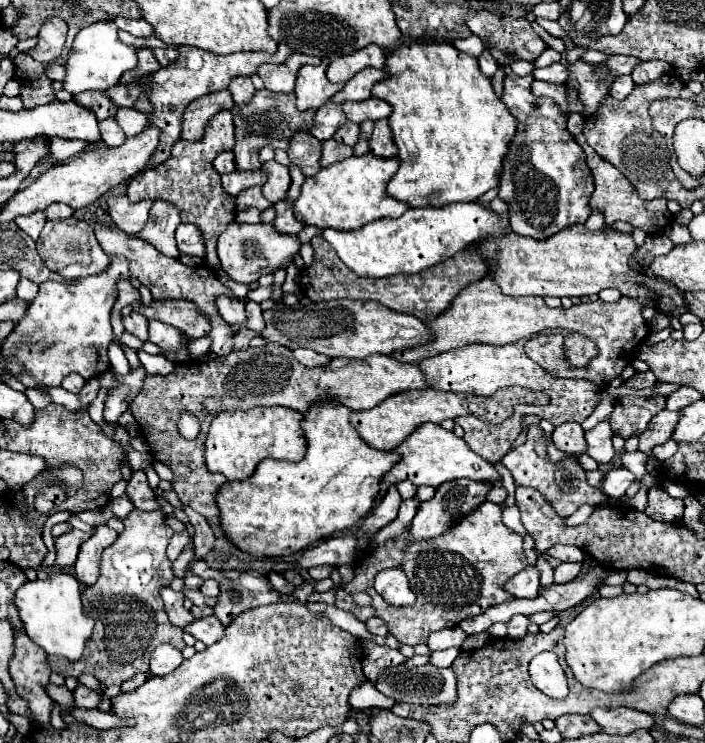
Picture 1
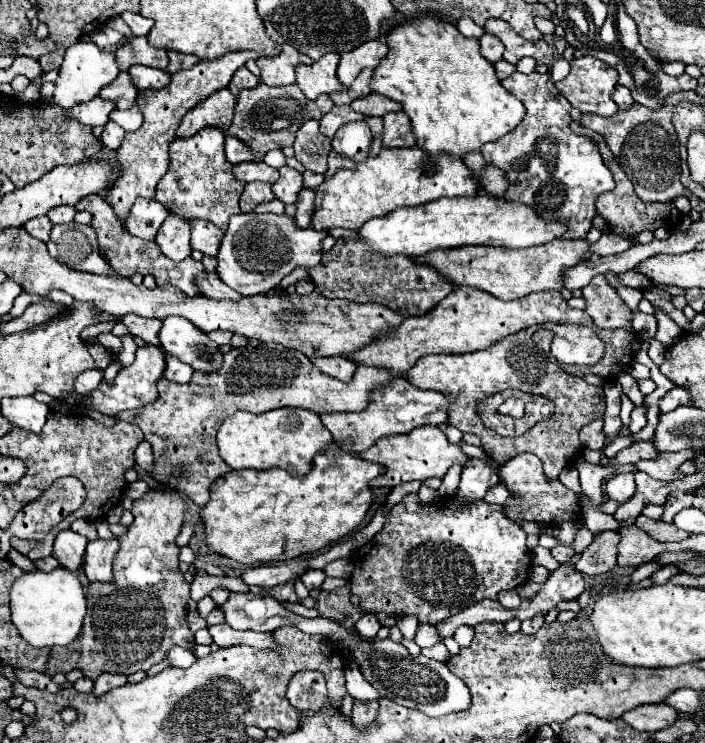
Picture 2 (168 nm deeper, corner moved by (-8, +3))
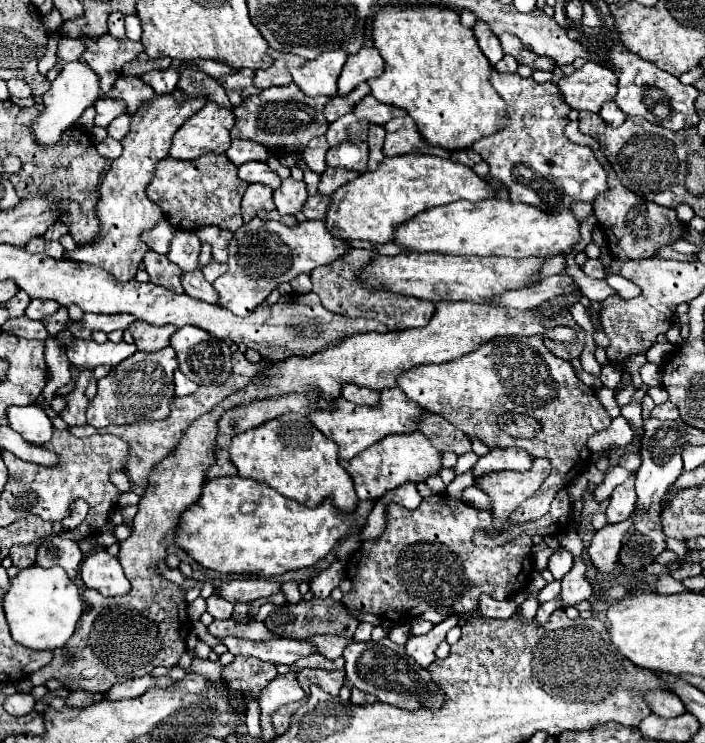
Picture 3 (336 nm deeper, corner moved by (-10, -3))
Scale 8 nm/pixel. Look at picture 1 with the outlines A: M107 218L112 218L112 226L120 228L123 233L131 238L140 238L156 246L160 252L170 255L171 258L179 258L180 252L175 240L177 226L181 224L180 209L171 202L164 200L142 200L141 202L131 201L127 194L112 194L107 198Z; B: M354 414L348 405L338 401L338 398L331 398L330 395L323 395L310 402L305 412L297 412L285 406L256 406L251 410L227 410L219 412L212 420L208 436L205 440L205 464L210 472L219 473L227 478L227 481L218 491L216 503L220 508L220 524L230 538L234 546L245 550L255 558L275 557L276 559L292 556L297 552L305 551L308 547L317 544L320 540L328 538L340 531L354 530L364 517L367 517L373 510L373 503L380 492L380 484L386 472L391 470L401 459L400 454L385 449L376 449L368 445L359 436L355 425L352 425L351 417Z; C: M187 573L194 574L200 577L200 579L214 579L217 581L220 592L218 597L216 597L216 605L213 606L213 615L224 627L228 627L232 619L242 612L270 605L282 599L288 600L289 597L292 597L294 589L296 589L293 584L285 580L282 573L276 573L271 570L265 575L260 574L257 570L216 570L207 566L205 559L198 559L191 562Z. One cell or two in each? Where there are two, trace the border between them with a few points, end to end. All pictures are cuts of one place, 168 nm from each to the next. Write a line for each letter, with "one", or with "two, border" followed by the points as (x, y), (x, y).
A: two, border (153, 201), (147, 220), (137, 231), (126, 234)
B: two, border (301, 413), (299, 424), (305, 451), (298, 461), (266, 457), (248, 478), (227, 481)
C: two, border (266, 575), (271, 585), (288, 597)

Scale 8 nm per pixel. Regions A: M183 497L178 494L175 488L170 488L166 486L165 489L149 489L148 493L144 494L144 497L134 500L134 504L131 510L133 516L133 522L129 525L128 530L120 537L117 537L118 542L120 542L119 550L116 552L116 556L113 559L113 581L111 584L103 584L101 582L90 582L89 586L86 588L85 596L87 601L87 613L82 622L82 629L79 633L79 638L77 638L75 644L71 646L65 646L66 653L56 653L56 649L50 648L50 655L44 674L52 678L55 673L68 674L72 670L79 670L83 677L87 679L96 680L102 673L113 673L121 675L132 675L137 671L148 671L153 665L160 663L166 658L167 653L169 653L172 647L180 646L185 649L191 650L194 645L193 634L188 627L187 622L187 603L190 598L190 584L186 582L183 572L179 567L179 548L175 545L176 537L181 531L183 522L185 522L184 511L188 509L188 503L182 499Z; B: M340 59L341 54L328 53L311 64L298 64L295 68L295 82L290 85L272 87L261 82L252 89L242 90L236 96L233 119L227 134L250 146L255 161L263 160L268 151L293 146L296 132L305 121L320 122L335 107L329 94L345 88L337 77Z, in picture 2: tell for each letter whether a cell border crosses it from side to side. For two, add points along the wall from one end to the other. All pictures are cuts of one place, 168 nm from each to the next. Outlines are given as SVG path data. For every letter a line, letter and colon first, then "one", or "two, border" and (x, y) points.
A: one
B: two, border (295, 81), (301, 92), (309, 99), (315, 99), (322, 93), (328, 94)

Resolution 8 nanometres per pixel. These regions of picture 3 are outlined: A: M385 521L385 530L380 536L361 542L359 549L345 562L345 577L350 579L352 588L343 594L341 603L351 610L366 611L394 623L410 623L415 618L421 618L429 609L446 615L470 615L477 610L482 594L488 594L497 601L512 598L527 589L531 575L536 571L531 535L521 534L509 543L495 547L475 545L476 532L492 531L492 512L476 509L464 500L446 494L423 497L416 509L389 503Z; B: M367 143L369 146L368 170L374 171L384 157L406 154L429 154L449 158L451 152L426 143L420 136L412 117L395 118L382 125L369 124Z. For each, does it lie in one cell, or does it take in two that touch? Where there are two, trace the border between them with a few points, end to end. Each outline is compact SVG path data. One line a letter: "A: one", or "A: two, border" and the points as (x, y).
A: one
B: two, border (383, 125), (384, 142), (382, 151), (384, 156)

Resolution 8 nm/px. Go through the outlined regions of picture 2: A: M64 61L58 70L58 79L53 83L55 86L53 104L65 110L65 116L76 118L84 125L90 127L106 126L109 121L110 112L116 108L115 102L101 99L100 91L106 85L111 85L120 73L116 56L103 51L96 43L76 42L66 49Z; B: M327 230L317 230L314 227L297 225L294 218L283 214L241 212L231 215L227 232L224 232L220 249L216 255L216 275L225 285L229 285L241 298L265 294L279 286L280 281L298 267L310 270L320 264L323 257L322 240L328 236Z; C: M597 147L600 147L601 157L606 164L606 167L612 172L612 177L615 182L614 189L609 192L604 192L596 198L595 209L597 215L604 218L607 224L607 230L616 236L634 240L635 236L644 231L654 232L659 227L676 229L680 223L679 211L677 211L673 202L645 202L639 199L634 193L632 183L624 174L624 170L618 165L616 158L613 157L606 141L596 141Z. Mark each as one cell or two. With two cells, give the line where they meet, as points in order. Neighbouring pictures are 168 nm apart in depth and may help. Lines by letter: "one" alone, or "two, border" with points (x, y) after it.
A: two, border (98, 97), (92, 97), (83, 103), (76, 104), (65, 110)
B: one
C: one

